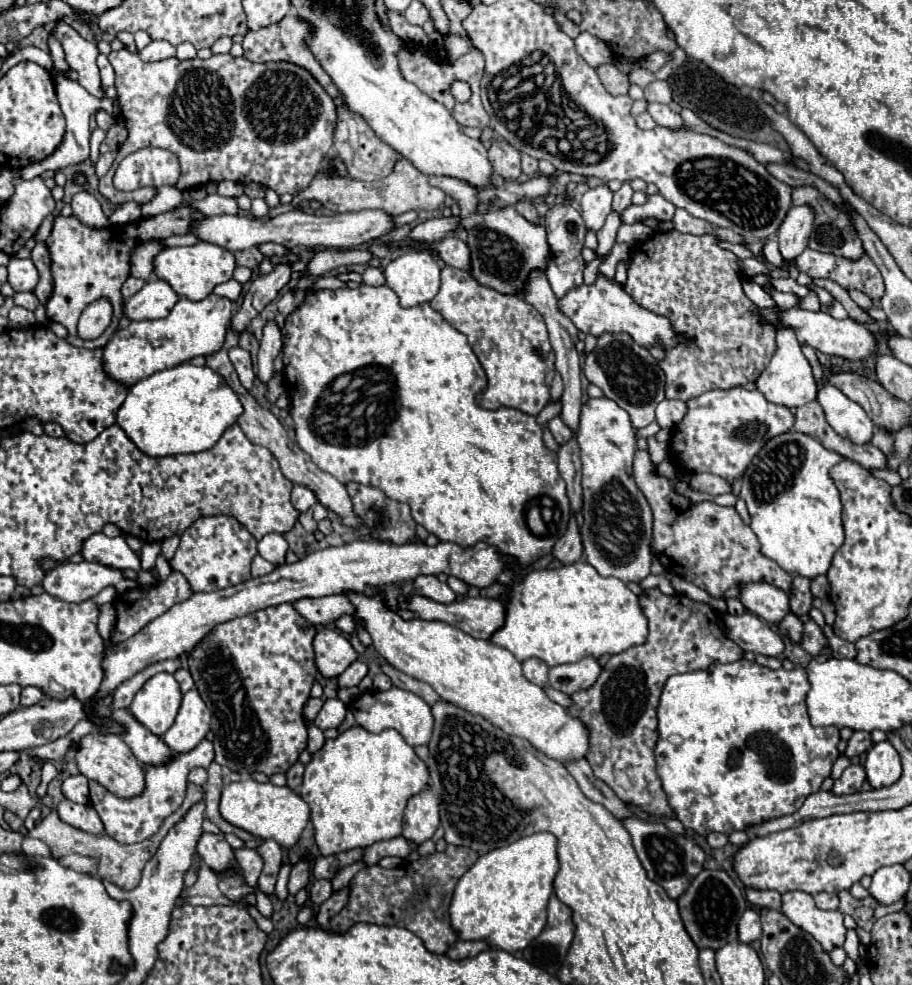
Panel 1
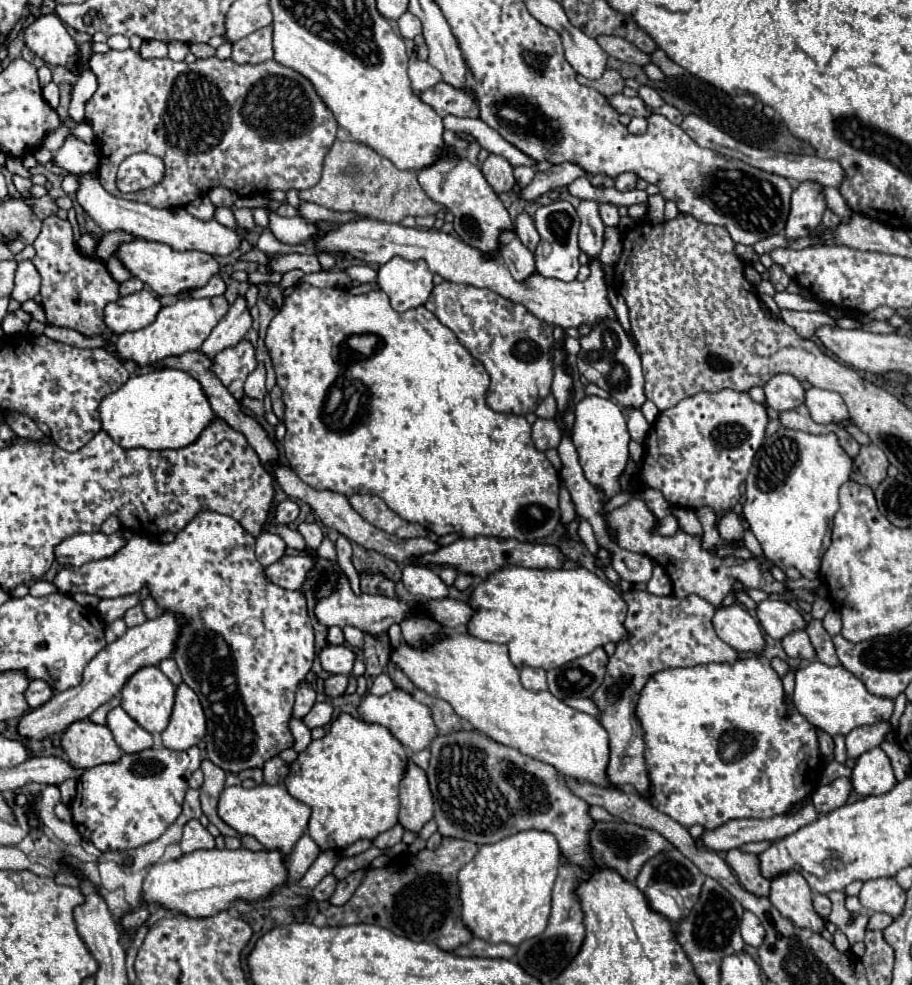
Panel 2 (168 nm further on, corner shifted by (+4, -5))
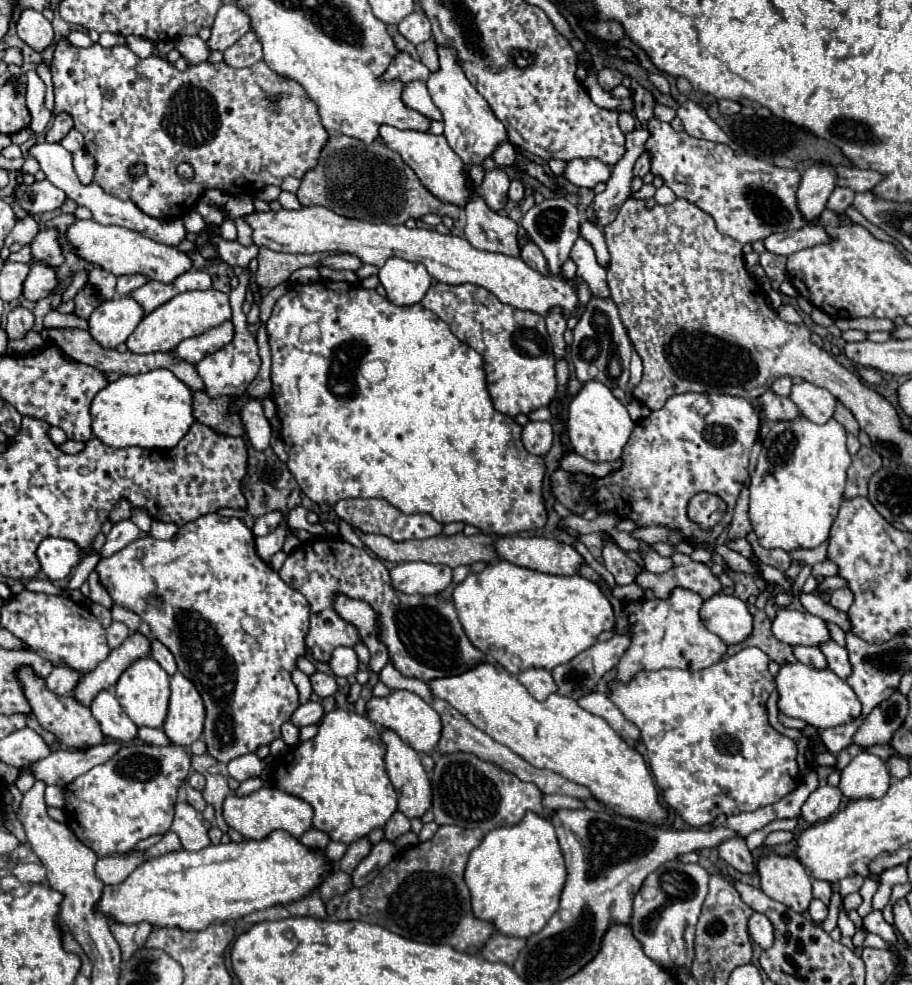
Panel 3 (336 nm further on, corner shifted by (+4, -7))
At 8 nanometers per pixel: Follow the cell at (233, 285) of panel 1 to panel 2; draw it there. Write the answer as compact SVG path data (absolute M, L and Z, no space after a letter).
M215 275L215 277L211 277L211 281L203 289L189 291L189 293L183 293L179 297L217 297L217 295L225 295L225 291L227 291L225 281L219 275Z

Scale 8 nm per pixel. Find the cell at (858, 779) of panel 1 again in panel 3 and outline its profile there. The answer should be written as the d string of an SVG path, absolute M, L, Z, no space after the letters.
M819 785L809 795L809 799L803 803L801 817L807 823L811 823L811 825L819 823L819 821L825 821L825 819L829 819L837 811L839 803L841 803L841 791L839 791L839 787Z

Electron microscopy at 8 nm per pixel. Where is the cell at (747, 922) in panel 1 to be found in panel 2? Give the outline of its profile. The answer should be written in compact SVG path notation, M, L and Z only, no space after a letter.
M745 911L745 915L743 915L741 935L743 935L743 941L747 945L751 945L751 947L759 947L763 943L765 929L763 929L763 925L759 923L759 919L751 911Z

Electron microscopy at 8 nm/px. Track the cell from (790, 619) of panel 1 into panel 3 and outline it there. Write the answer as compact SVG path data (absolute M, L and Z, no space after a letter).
M799 645L799 647L793 647L793 653L795 657L809 665L809 667L815 667L815 669L827 669L827 659L825 655L821 653L819 647L805 647L805 645Z

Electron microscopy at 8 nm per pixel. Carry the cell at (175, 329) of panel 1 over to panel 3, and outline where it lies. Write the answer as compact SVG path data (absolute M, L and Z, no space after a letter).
M217 289L179 293L141 319L141 323L129 335L127 347L129 347L129 351L135 351L135 353L173 351L183 339L197 337L213 327L219 327L221 323L225 323L229 319L231 319L231 307L229 307L227 293L217 291Z

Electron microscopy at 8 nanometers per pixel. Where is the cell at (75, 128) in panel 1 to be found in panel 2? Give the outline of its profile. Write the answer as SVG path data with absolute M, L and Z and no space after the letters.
M71 135L61 149L57 149L53 161L67 173L93 173L99 167L99 149L97 145L87 145Z

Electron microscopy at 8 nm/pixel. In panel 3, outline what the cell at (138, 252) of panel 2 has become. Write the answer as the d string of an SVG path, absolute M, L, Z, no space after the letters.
M93 219L87 221L73 221L67 231L65 231L67 241L73 245L75 253L85 259L91 265L103 267L105 271L113 275L133 275L141 273L147 275L149 279L161 281L161 283L171 283L175 277L179 277L183 271L191 269L191 259L177 251L175 247L157 243L153 239L147 239L135 231L127 231L125 227L117 225L101 225Z

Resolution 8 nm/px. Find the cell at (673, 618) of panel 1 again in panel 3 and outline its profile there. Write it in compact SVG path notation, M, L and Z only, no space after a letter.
M675 587L667 599L653 599L653 601L633 601L623 607L621 615L617 617L615 633L627 631L631 625L631 647L625 651L623 659L617 665L617 679L627 683L639 671L663 669L663 667L677 667L699 671L705 667L715 665L727 651L727 645L711 633L703 621L699 619L699 607L703 599L689 589Z

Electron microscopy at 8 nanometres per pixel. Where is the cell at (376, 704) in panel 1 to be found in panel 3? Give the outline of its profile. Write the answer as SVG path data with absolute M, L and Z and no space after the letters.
M391 691L387 697L373 697L367 703L367 715L377 725L395 731L403 741L407 741L415 751L429 753L435 749L439 737L441 737L441 719L433 711L429 703L425 703L419 695L411 691Z

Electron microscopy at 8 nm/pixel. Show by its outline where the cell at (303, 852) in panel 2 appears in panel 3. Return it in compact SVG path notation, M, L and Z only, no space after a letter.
M309 829L305 835L301 835L299 839L303 845L311 845L311 847L319 847L319 849L325 849L327 843L331 841L327 833L319 831L319 829Z

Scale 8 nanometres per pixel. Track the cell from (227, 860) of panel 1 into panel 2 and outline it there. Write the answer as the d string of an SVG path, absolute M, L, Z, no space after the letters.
M193 819L183 829L181 849L183 849L183 853L193 853L199 849L215 849L215 839L197 819Z

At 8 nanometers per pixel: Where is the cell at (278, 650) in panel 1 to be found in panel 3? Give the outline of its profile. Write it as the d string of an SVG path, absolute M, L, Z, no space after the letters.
M209 513L203 515L187 525L183 525L177 535L169 541L161 541L161 539L153 539L153 537L143 537L137 539L133 543L129 543L125 549L121 549L119 553L101 559L99 565L95 567L95 571L101 577L101 583L107 587L113 603L137 613L145 623L149 623L151 627L151 635L155 639L159 639L173 655L177 661L177 669L179 673L183 673L187 679L191 679L197 687L197 691L203 697L205 709L207 709L207 717L205 717L205 743L207 743L207 751L211 757L215 757L221 763L229 763L235 757L241 757L245 753L255 753L255 749L259 745L269 745L273 739L281 737L281 725L285 721L289 721L289 717L293 715L293 711L299 707L299 691L295 687L295 683L291 681L291 671L297 667L295 661L299 655L305 655L305 635L309 631L309 603L307 599L291 589L287 583L281 581L279 573L271 569L271 565L267 565L255 551L255 537L251 533L251 529L237 517L221 517L217 513Z

